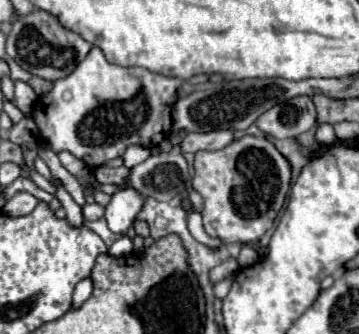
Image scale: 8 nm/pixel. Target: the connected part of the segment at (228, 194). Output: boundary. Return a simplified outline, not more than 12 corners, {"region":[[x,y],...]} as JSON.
{"region":[[266,138],[196,152],[212,238],[274,226],[292,166]]}

